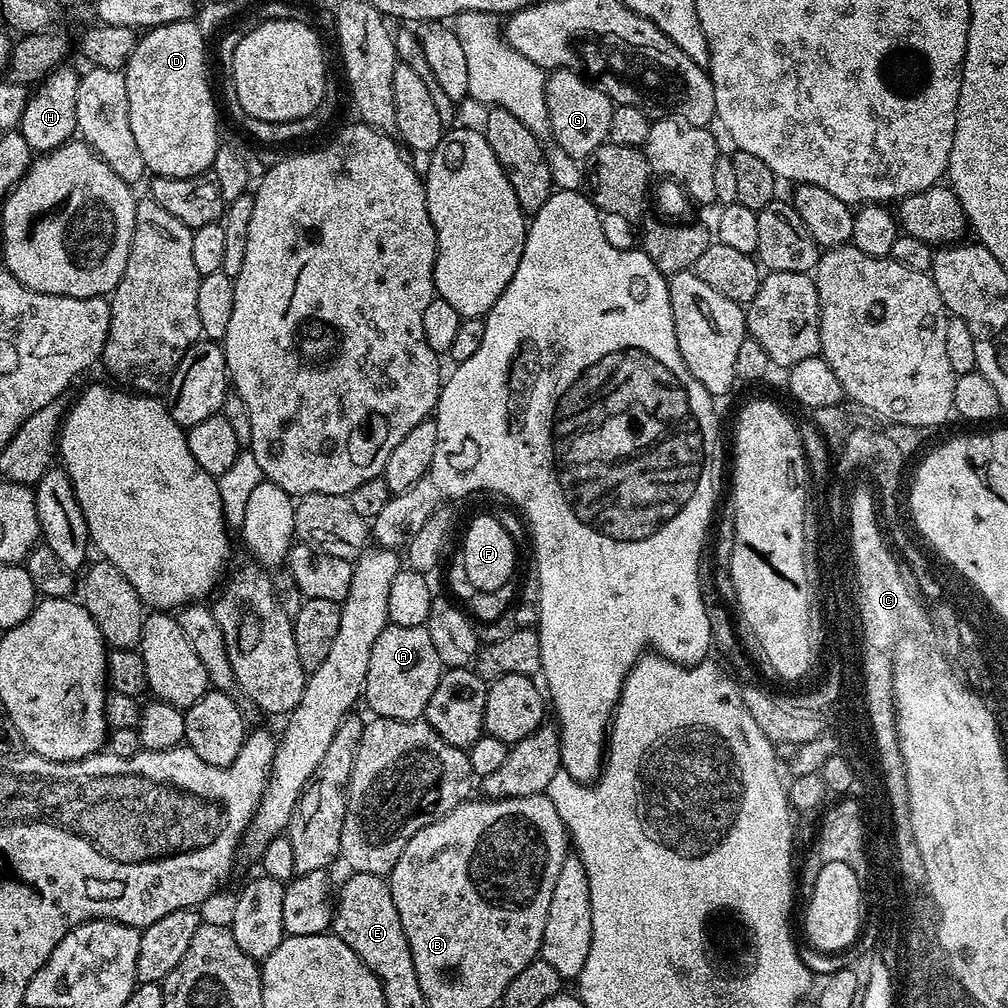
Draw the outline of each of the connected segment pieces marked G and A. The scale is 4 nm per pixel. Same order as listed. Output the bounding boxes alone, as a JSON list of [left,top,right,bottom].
[[546,66,614,162],[362,623,446,720]]

